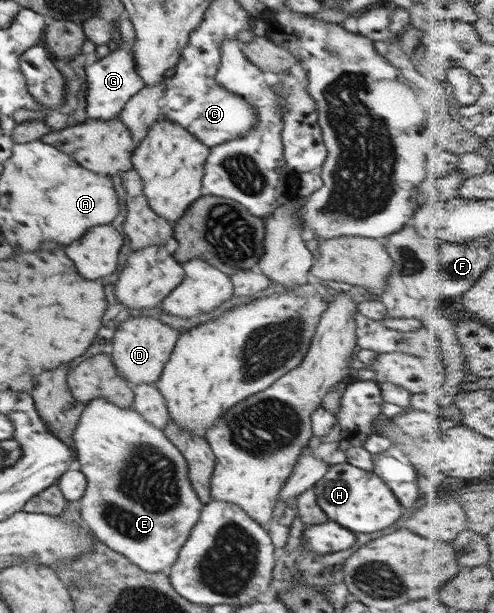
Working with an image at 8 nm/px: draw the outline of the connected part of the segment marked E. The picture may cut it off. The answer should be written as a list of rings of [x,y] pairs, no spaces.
[[[94,397],[85,405],[72,437],[77,451],[76,467],[87,479],[84,495],[80,498],[81,518],[91,533],[138,568],[168,575],[203,508],[188,479],[188,467],[182,453],[162,429],[156,429],[132,406],[122,409],[102,397]]]

